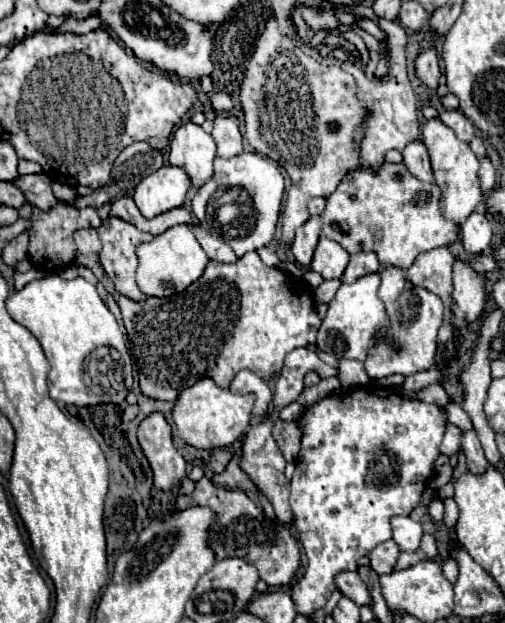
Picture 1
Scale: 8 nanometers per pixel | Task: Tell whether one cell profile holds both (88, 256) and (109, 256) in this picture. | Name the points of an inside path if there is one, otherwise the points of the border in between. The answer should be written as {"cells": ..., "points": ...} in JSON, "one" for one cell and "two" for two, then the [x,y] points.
{"cells":"two","points":[[97,228],[97,234],[102,242],[99,262],[108,274],[108,277],[113,281],[116,294]]}

